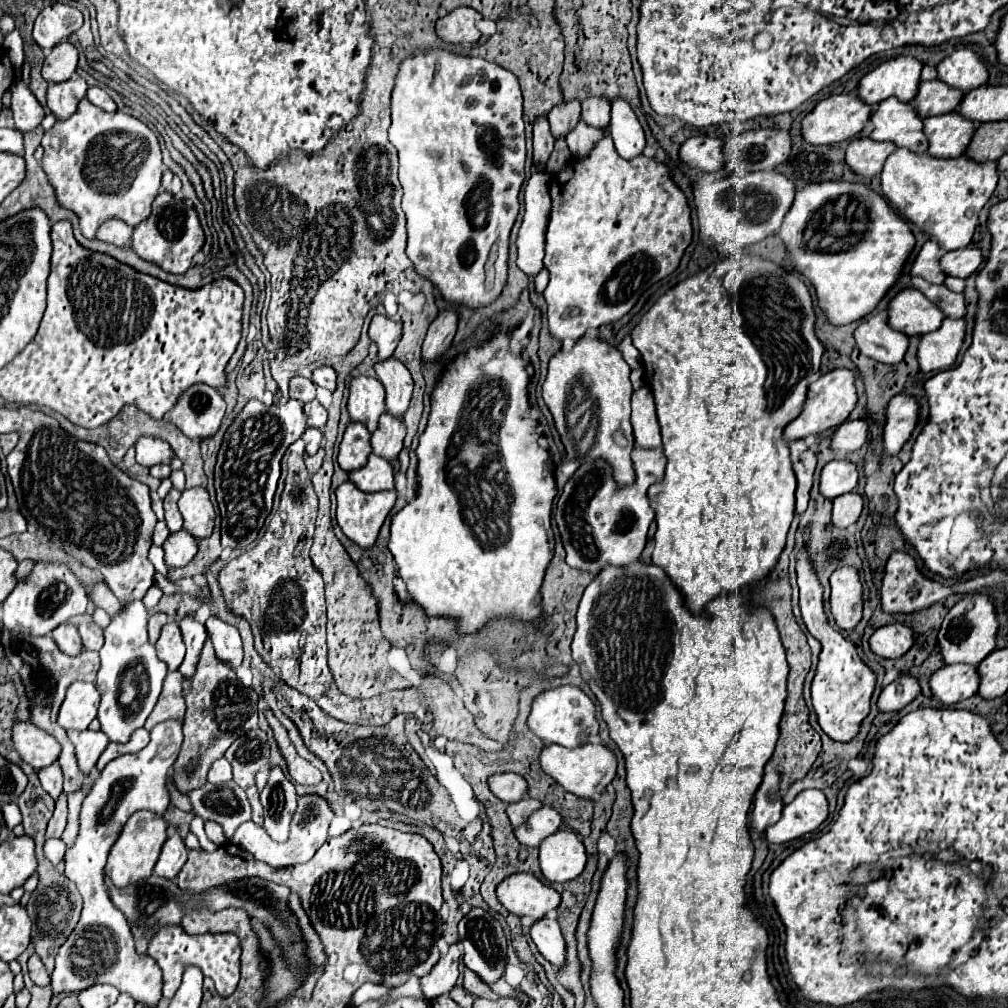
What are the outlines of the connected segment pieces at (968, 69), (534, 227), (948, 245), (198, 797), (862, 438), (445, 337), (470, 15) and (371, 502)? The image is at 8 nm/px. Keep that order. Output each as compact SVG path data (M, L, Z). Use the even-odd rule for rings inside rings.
M956 50L946 56L938 66L938 80L946 82L952 88L970 92L988 80L988 70L982 60L972 50Z
M532 172L524 192L524 222L518 232L518 268L528 276L538 274L544 258L546 226L550 218L550 176L546 172Z
M896 148L882 170L880 186L884 198L894 204L912 224L926 232L940 244L942 254L966 248L978 224L978 212L992 196L998 182L996 162L972 162L960 158L930 158L928 154L914 154L906 148Z
M234 780L224 784L206 782L202 788L190 790L188 798L200 818L222 824L228 842L232 840L234 830L242 822L250 820L250 804L246 792Z
M848 420L834 430L830 438L830 450L834 452L858 450L866 442L866 434L868 434L868 426L864 420Z
M448 310L448 312L438 314L438 318L430 324L426 340L422 344L422 360L426 364L430 364L446 354L446 350L452 344L454 334L456 334L456 322L458 322L458 316Z
M460 6L452 12L448 12L444 18L438 18L436 22L436 34L448 44L460 44L460 42L476 42L480 38L478 22L482 16L466 6Z
M344 482L336 490L336 498L338 498L336 518L342 532L364 550L374 546L378 532L396 502L396 494L394 492L366 494L358 490L352 482Z

